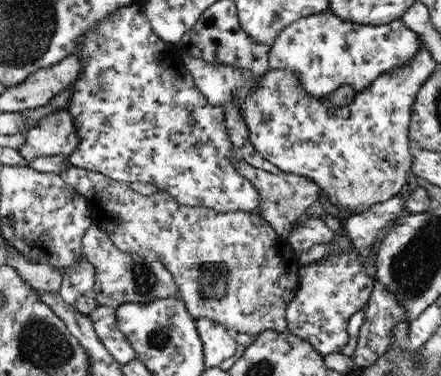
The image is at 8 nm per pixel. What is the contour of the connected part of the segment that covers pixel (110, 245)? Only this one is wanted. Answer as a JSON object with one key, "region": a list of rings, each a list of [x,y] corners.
{"region":[[[91,225],[82,237],[82,249],[86,261],[92,263],[95,270],[94,292],[99,306],[117,309],[126,303],[151,303],[157,299],[179,296],[178,284],[165,265],[119,249],[102,226]]]}

